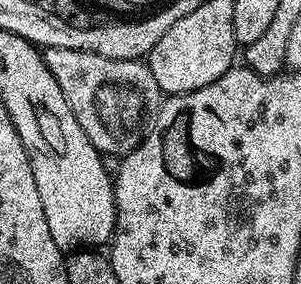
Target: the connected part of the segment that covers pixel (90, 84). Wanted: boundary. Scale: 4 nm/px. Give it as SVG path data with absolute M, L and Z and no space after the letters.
M43 48L44 64L48 67L50 73L54 77L54 81L58 81L58 89L62 89L62 97L66 97L66 105L70 105L70 113L74 113L74 117L78 117L78 125L82 125L82 129L86 133L86 137L90 137L92 144L97 147L105 156L112 157L112 147L124 147L120 143L114 143L114 139L110 141L108 131L104 131L102 123L96 117L94 111L94 91L102 81L124 81L128 85L130 95L134 97L136 103L140 103L146 97L150 99L152 93L162 93L158 81L154 81L154 73L149 69L147 62L139 59L132 60L110 60L109 57L99 56L97 52L84 52L78 49L66 48Z

